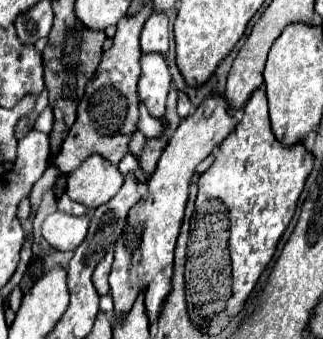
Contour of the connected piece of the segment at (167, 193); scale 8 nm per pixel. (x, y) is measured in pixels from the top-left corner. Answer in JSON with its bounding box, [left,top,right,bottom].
[109,95,235,321]

